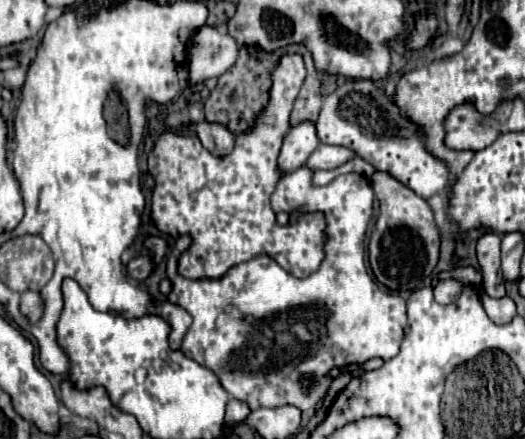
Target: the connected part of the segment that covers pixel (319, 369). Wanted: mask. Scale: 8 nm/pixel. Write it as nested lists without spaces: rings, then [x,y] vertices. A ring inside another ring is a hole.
[[[302,166],[302,168],[298,168],[298,170],[290,172],[290,174],[286,174],[286,176],[278,182],[278,186],[276,186],[276,190],[274,190],[274,194],[272,194],[272,208],[274,208],[274,212],[296,212],[296,210],[302,210],[302,212],[316,212],[316,210],[320,210],[320,212],[324,212],[324,216],[326,216],[326,220],[328,220],[328,228],[326,228],[326,232],[328,232],[326,258],[324,258],[322,266],[320,266],[314,274],[310,274],[308,278],[294,278],[292,274],[288,274],[286,270],[282,270],[282,268],[280,268],[274,260],[270,260],[268,256],[256,256],[256,258],[252,258],[250,262],[244,262],[244,264],[234,266],[222,280],[188,280],[188,278],[182,278],[182,276],[178,274],[176,262],[178,262],[178,258],[180,258],[180,254],[190,246],[190,238],[188,238],[188,236],[178,238],[178,242],[172,246],[170,256],[168,256],[166,276],[168,276],[168,280],[172,282],[172,292],[168,294],[168,302],[174,302],[174,304],[182,306],[182,308],[188,310],[188,312],[192,314],[192,318],[194,318],[194,322],[192,322],[192,326],[190,326],[190,330],[188,330],[188,334],[184,336],[184,342],[182,342],[184,354],[186,354],[188,358],[196,360],[198,364],[210,368],[210,370],[220,378],[220,384],[226,388],[226,392],[228,392],[232,398],[236,398],[236,400],[240,400],[240,402],[246,402],[246,404],[250,406],[250,410],[256,410],[256,408],[262,408],[262,406],[284,406],[284,404],[298,406],[300,410],[310,410],[310,408],[314,408],[318,402],[324,400],[324,396],[326,396],[326,392],[328,392],[328,386],[332,384],[332,378],[328,376],[328,372],[330,372],[332,368],[346,366],[346,364],[364,364],[364,362],[368,362],[370,358],[376,358],[376,356],[380,356],[380,358],[384,358],[384,360],[390,360],[392,356],[396,356],[396,354],[398,354],[398,348],[400,348],[400,342],[402,342],[402,338],[404,338],[404,328],[406,328],[406,324],[408,324],[406,300],[400,298],[400,296],[390,296],[390,294],[382,292],[382,290],[378,288],[378,284],[376,284],[376,282],[368,276],[368,272],[366,272],[366,264],[364,264],[364,234],[366,234],[368,220],[370,220],[370,216],[372,216],[372,204],[374,204],[372,186],[370,186],[368,178],[364,178],[364,176],[360,176],[360,174],[342,174],[342,176],[334,178],[334,180],[332,180],[330,184],[326,184],[326,186],[312,186],[312,170],[308,170],[306,166]],[[318,318],[324,320],[324,330],[322,330],[322,332],[308,332],[308,328],[310,328],[308,322],[310,322],[310,320],[318,320]],[[290,330],[308,332],[308,334],[306,334],[304,338],[302,338],[302,336],[288,336]],[[300,376],[316,376],[316,382],[314,382],[310,394],[304,394],[304,392],[302,392],[300,382],[298,382]]]

